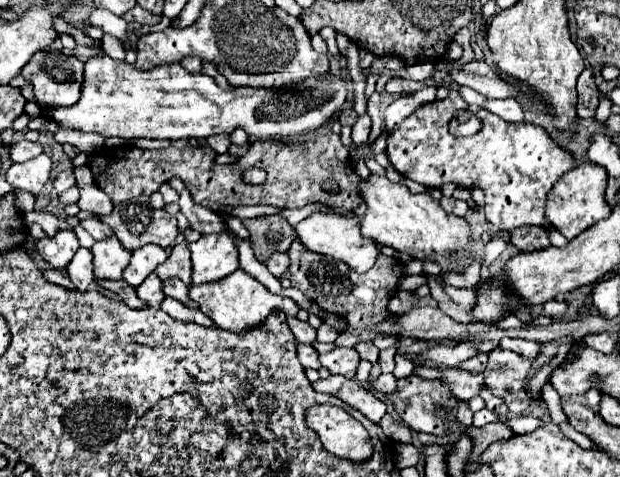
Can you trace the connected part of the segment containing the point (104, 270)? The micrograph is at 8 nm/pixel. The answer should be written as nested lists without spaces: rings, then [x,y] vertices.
[[[117,237],[97,241],[91,253],[93,253],[93,273],[97,279],[121,279],[127,263],[131,261],[131,251],[123,249]]]

